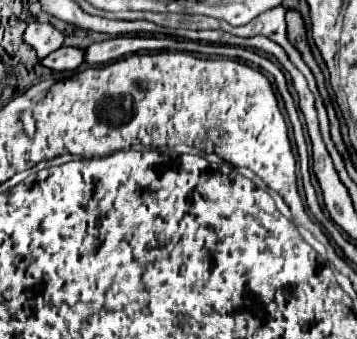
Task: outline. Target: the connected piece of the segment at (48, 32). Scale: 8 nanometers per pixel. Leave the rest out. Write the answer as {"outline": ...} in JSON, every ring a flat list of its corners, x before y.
{"outline":[[31,22,23,34,23,42,33,46,37,56,43,58,51,54,53,50,63,46,63,34,53,28,51,24,41,24,41,22]]}

